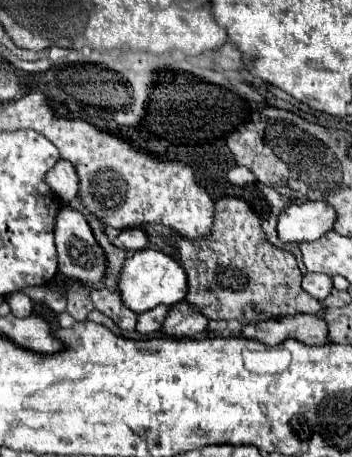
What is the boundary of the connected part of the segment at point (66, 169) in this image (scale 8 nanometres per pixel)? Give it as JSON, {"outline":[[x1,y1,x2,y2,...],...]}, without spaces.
{"outline":[[60,159,46,173,46,183,52,187,52,191,56,191,66,201,72,201,78,197,78,175,74,171,74,165,70,165,64,159]]}

